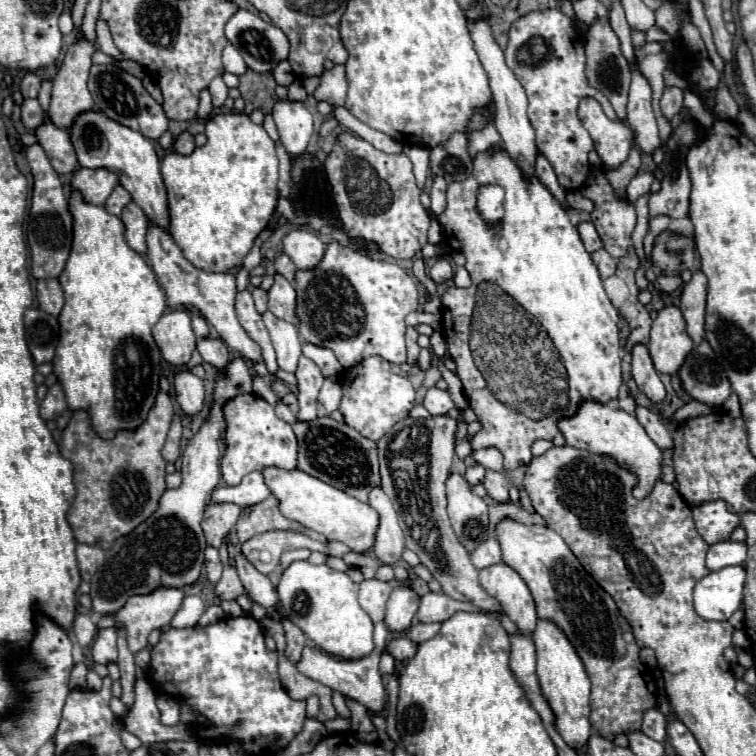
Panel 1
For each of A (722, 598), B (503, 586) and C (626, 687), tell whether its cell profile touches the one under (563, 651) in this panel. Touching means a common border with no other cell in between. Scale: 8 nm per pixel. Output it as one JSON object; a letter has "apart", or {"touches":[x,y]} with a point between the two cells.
{"A":"apart","B":{"touches":[535,626]},"C":{"touches":[581,661]}}

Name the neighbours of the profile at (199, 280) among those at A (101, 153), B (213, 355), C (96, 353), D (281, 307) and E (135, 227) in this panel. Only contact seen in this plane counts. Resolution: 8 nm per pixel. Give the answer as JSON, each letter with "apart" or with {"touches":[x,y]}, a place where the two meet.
{"A":{"touches":[158,226]},"B":{"touches":[223,341]},"C":{"touches":[158,282]},"D":"apart","E":{"touches":[146,239]}}

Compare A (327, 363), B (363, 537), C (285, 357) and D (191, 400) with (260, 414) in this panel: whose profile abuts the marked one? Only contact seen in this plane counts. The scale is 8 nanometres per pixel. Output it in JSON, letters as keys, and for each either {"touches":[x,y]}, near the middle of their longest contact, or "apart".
{"A":"apart","B":{"touches":[279,467]},"C":"apart","D":"apart"}

